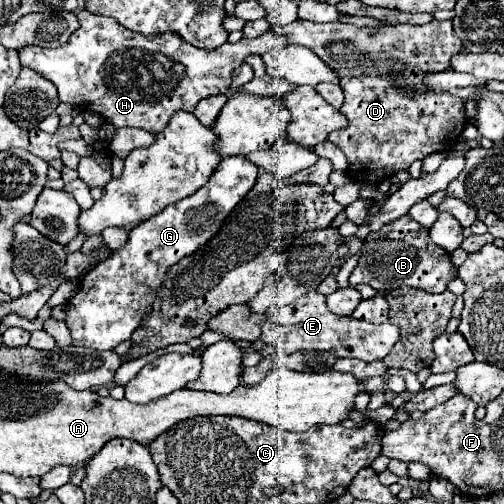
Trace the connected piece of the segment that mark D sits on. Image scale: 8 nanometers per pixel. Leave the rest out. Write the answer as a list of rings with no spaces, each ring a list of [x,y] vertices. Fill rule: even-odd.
[[[295,20],[293,24],[273,30],[287,36],[293,44],[307,46],[337,72],[345,94],[341,114],[347,116],[349,126],[331,132],[329,140],[347,156],[347,176],[351,180],[377,184],[409,168],[415,160],[423,160],[435,152],[447,152],[447,148],[461,140],[461,132],[467,126],[465,100],[423,88],[423,72],[447,68],[451,56],[461,50],[461,40],[455,36],[451,20],[433,20],[425,26],[379,24],[377,28]],[[387,70],[405,72],[387,76]]]

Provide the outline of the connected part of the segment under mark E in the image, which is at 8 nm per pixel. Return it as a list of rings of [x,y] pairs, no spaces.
[[[313,290],[301,296],[295,304],[267,310],[267,322],[261,328],[261,340],[263,344],[281,348],[287,354],[299,350],[315,350],[331,352],[337,358],[359,358],[363,362],[375,362],[383,360],[399,342],[399,328],[389,322],[371,324],[355,320],[353,316],[337,316],[327,308],[327,298]]]

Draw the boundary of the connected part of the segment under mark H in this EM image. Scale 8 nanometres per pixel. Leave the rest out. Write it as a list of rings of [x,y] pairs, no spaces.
[[[87,10],[77,12],[77,18],[81,22],[81,28],[69,38],[69,42],[65,46],[53,48],[53,50],[39,48],[39,46],[27,46],[27,48],[19,50],[21,66],[33,68],[43,78],[51,80],[59,90],[61,102],[67,102],[79,110],[95,112],[105,122],[109,122],[117,128],[131,126],[131,128],[141,128],[151,134],[159,134],[171,120],[173,112],[179,112],[179,110],[193,112],[199,100],[213,96],[213,94],[225,94],[225,90],[231,86],[233,70],[239,68],[239,64],[243,64],[245,56],[263,54],[263,52],[271,50],[273,46],[279,46],[281,42],[287,44],[287,40],[283,40],[283,36],[267,30],[265,34],[261,34],[255,40],[241,38],[237,44],[227,42],[215,50],[199,50],[199,48],[193,48],[193,44],[187,44],[185,40],[181,40],[177,34],[173,36],[171,32],[159,34],[159,36],[141,36],[141,34],[135,34],[135,32],[123,28],[121,24],[117,24],[115,20],[111,20],[107,16],[91,14]]]

